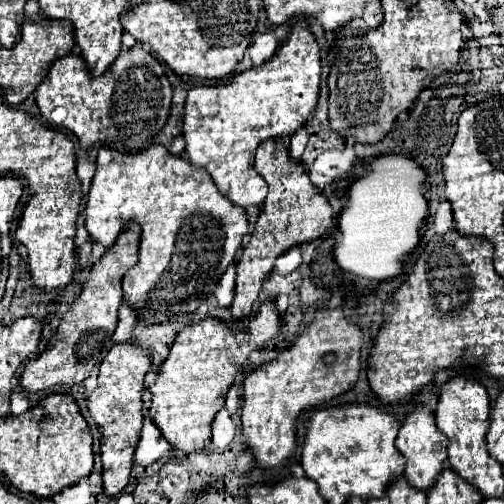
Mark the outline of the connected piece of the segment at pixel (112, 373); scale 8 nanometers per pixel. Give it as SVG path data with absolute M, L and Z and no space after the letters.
M116 343L100 363L98 387L88 397L88 411L102 433L102 465L104 465L104 493L108 497L120 493L132 471L132 457L142 429L142 389L144 377L152 369L148 353L134 343Z

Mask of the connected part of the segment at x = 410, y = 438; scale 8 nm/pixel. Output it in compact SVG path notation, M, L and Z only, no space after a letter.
M414 407L404 423L402 423L402 429L396 437L396 447L398 451L406 457L406 471L404 471L404 477L408 479L408 483L416 489L422 489L422 491L428 491L432 481L438 477L438 473L444 469L446 461L448 461L448 455L446 455L446 449L448 449L448 439L446 435L442 435L442 431L436 427L436 419L434 419L434 413L428 409L428 407Z

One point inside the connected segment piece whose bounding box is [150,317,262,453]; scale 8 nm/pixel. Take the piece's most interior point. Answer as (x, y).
(192, 384)

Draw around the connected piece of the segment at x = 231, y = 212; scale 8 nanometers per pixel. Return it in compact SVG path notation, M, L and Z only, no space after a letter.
M154 143L140 153L120 153L116 149L102 147L96 161L96 175L88 193L86 229L96 243L110 249L122 227L134 219L142 227L140 259L124 275L122 289L124 299L138 311L144 325L172 319L174 309L186 309L186 315L194 313L200 303L212 295L216 283L234 261L234 255L248 233L246 211L230 203L230 199L218 191L206 169L192 165L184 157L170 155L170 151L160 143Z

